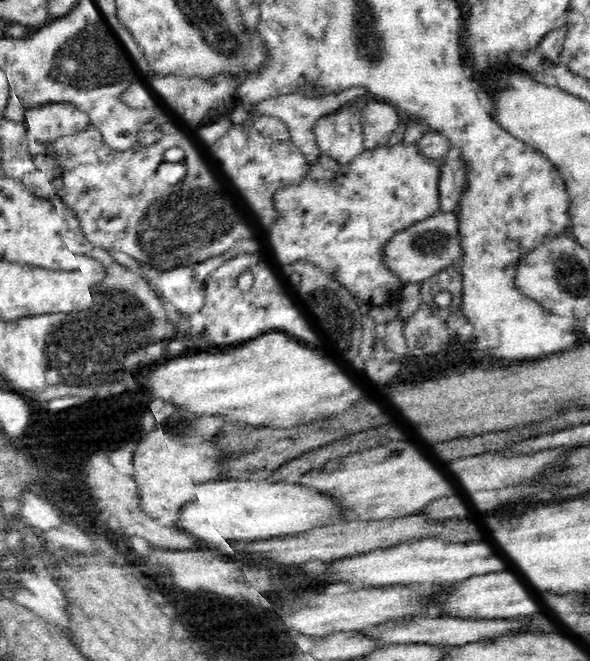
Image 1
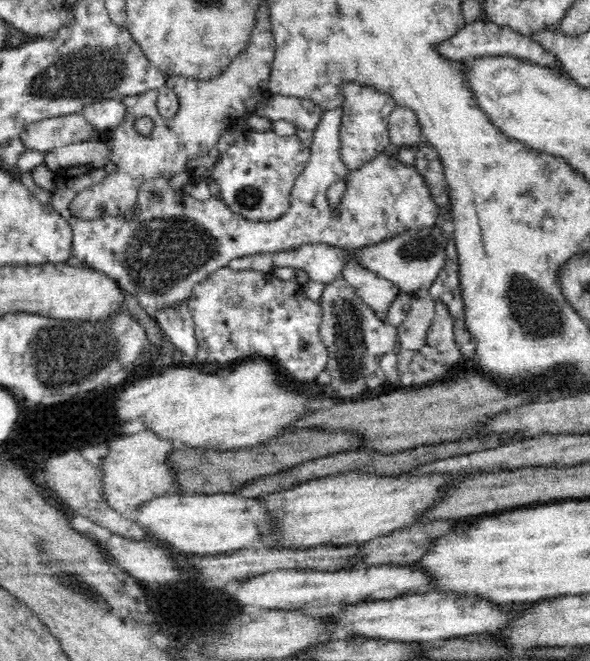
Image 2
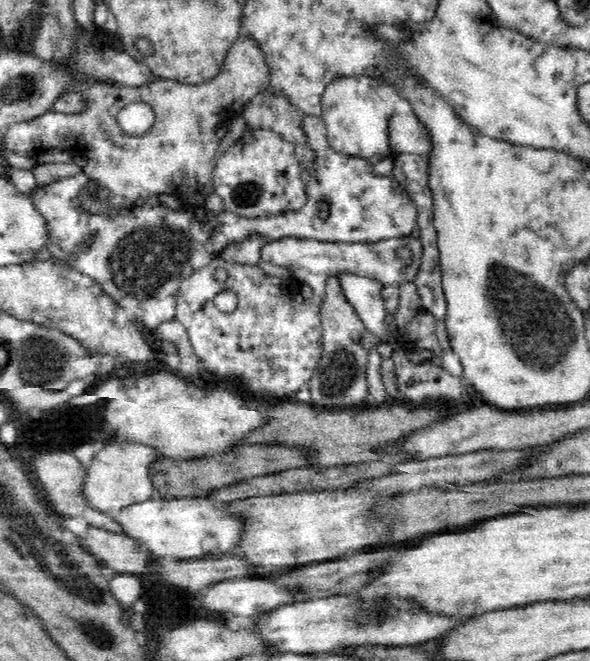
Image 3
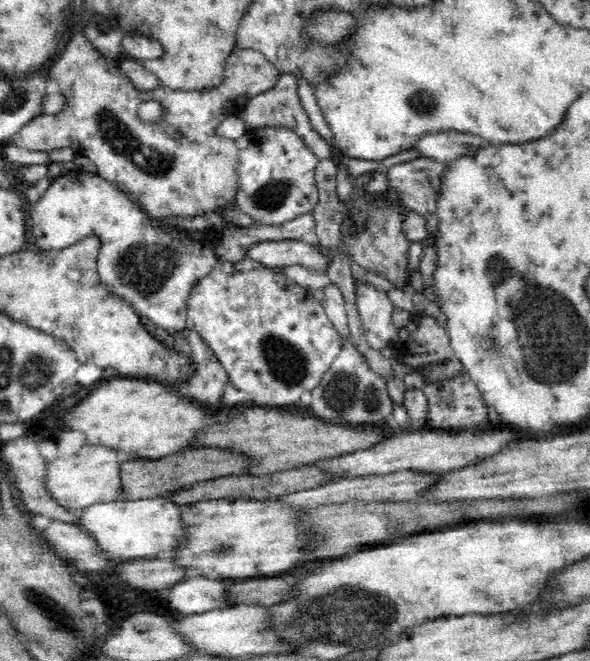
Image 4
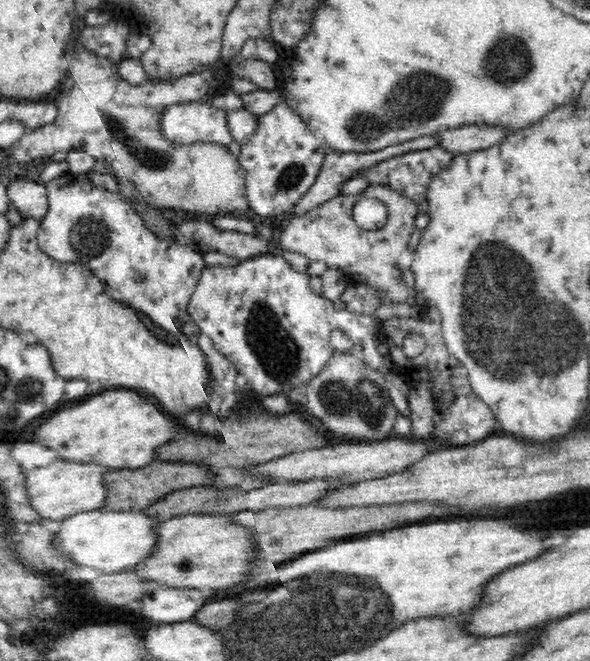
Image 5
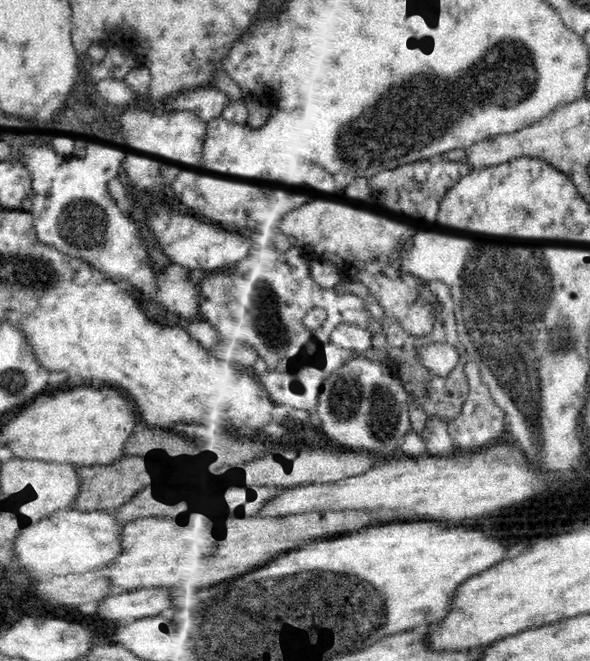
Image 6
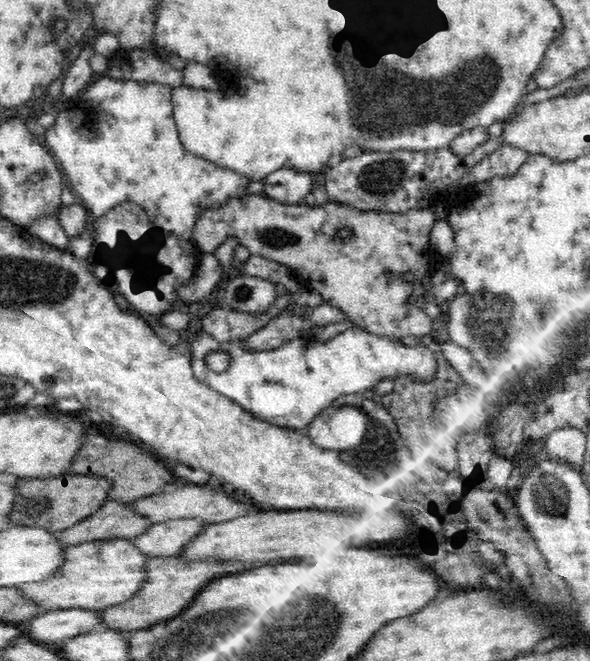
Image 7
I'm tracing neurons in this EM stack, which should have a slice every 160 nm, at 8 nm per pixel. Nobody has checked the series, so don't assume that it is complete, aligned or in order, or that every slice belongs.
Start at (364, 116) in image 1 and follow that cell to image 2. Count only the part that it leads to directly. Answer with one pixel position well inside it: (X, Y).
(404, 130)

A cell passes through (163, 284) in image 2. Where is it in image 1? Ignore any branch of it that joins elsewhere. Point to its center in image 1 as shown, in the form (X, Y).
(344, 215)

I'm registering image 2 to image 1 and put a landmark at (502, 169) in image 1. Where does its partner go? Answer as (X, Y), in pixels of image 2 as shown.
(513, 171)

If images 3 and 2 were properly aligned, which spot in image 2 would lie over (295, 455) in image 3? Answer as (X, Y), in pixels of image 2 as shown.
(286, 453)

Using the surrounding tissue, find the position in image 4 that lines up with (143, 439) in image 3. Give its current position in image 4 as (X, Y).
(134, 437)

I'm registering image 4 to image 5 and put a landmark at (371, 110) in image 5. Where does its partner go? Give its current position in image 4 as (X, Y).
(375, 118)

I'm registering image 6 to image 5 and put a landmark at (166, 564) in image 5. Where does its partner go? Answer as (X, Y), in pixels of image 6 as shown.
(161, 558)

